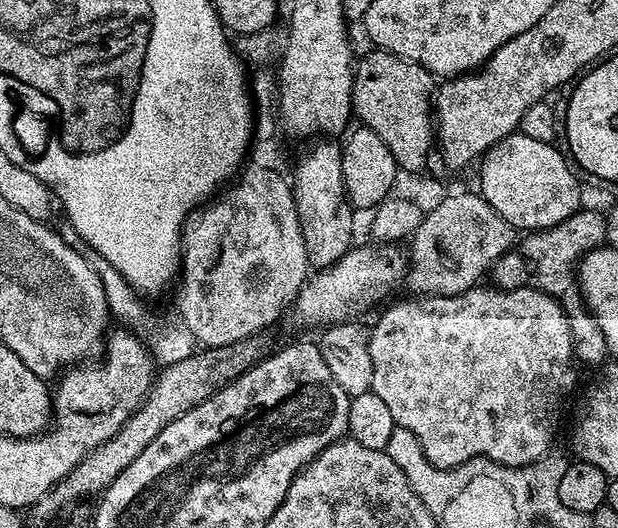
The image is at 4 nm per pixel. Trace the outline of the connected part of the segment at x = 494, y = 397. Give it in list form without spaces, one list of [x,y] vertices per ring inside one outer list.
[[[475,287],[467,293],[457,293],[451,297],[431,297],[414,295],[411,301],[398,301],[390,305],[378,317],[378,322],[370,329],[370,350],[372,351],[372,383],[370,388],[380,399],[384,399],[388,411],[392,411],[392,419],[399,429],[412,431],[431,463],[441,469],[451,469],[463,465],[474,457],[487,457],[501,465],[520,467],[541,461],[551,452],[550,444],[554,441],[554,428],[562,417],[562,408],[578,381],[578,373],[570,366],[575,360],[574,339],[570,333],[570,318],[566,316],[562,306],[555,297],[549,297],[538,289],[506,290],[497,287],[482,289]]]

